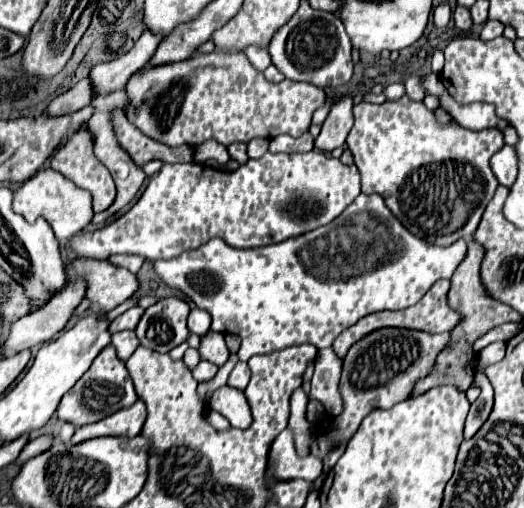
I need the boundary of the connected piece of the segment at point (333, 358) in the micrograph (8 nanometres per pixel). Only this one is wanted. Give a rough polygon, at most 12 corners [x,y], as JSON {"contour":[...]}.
{"contour":[[332,347],[320,349],[308,399],[338,415],[342,359]]}

